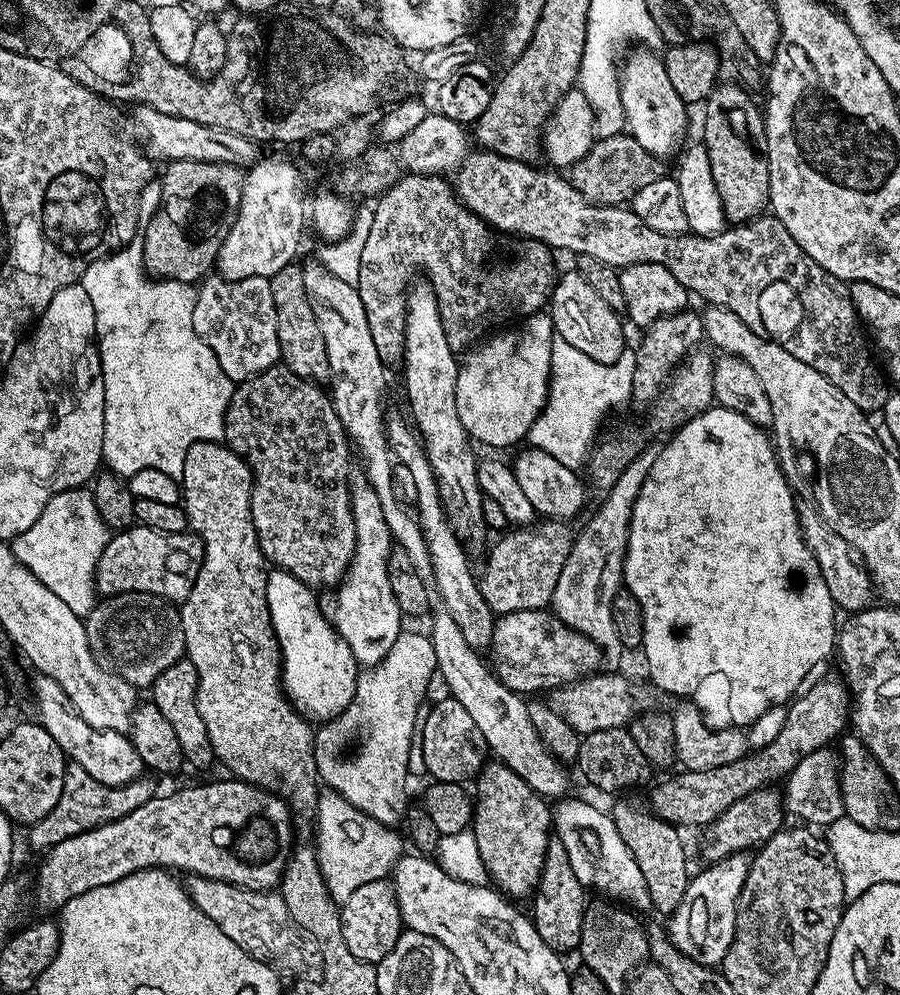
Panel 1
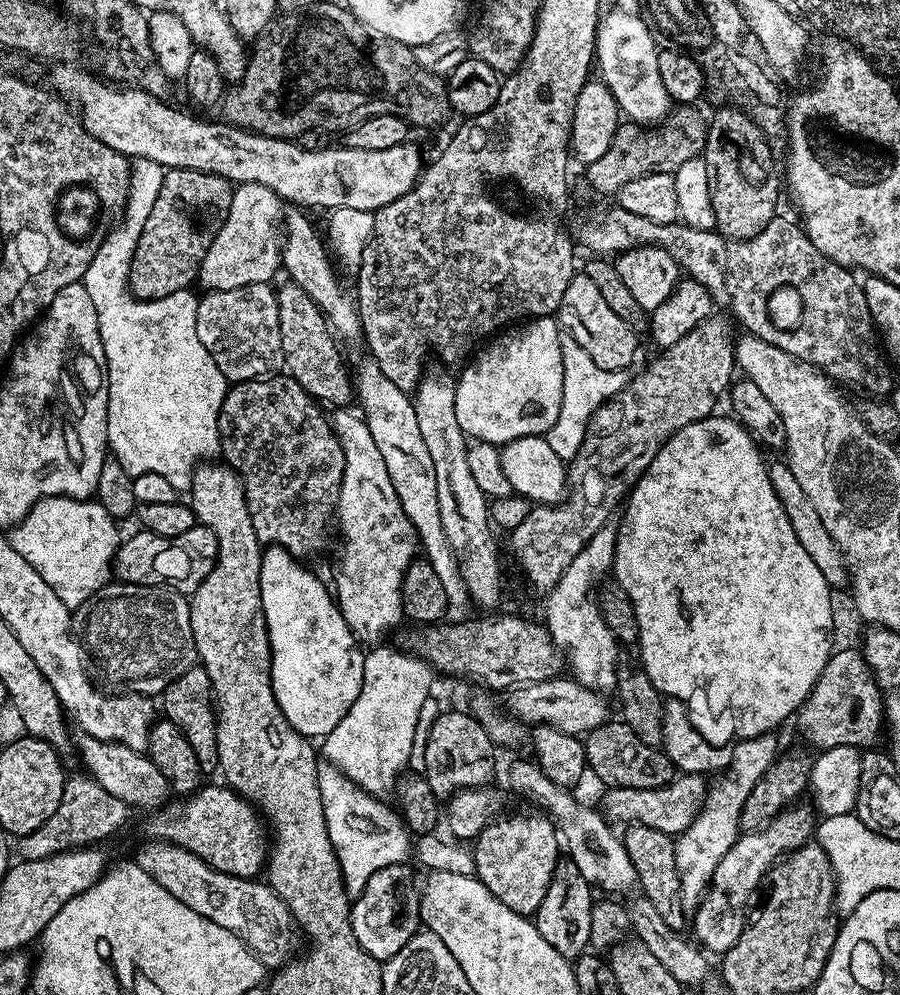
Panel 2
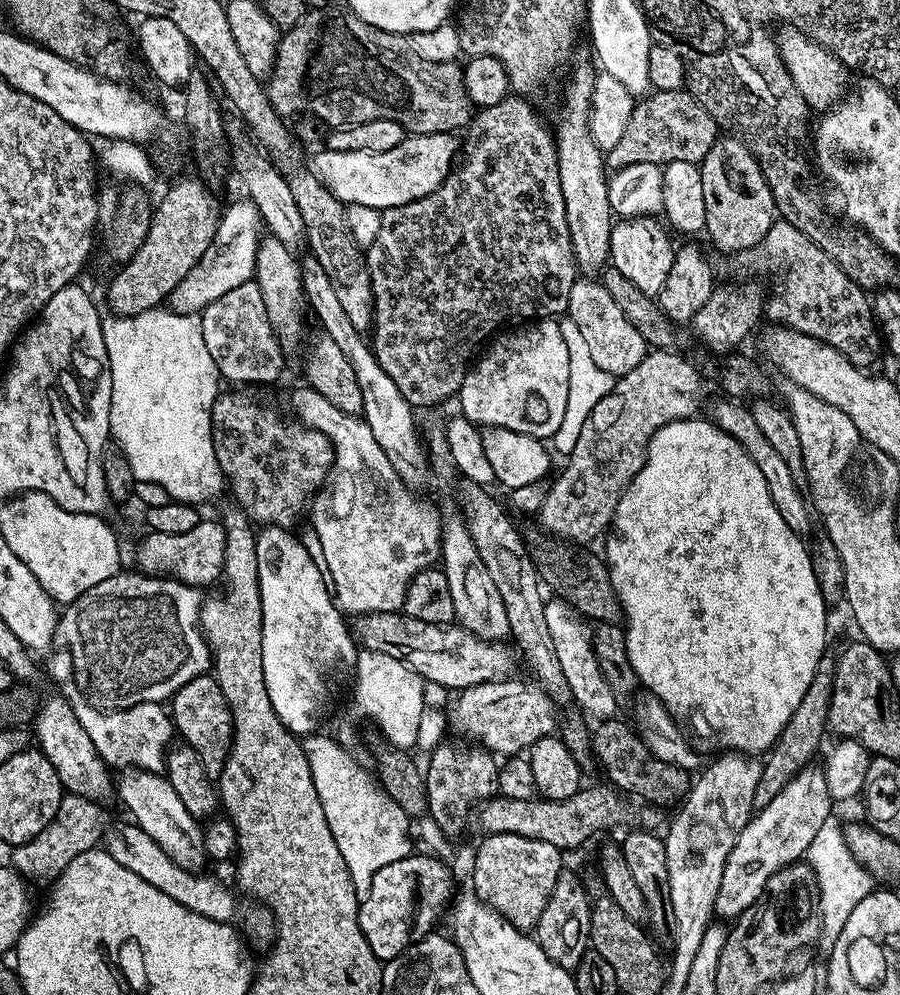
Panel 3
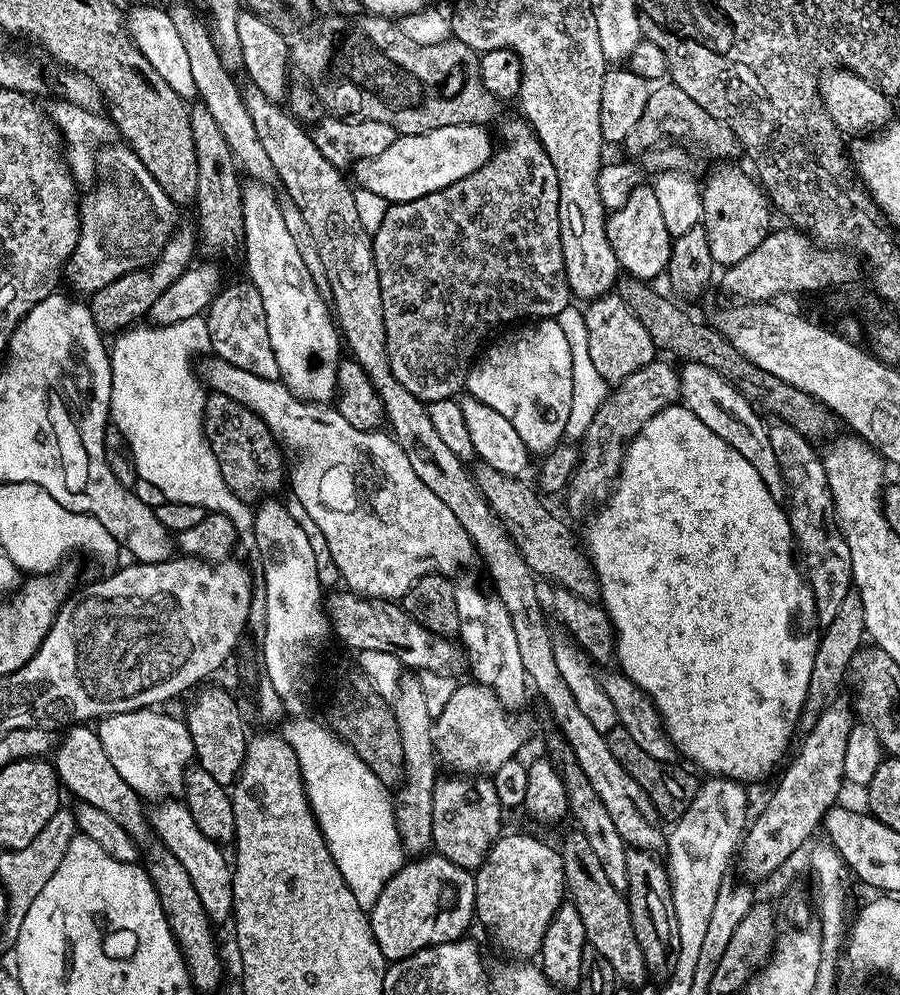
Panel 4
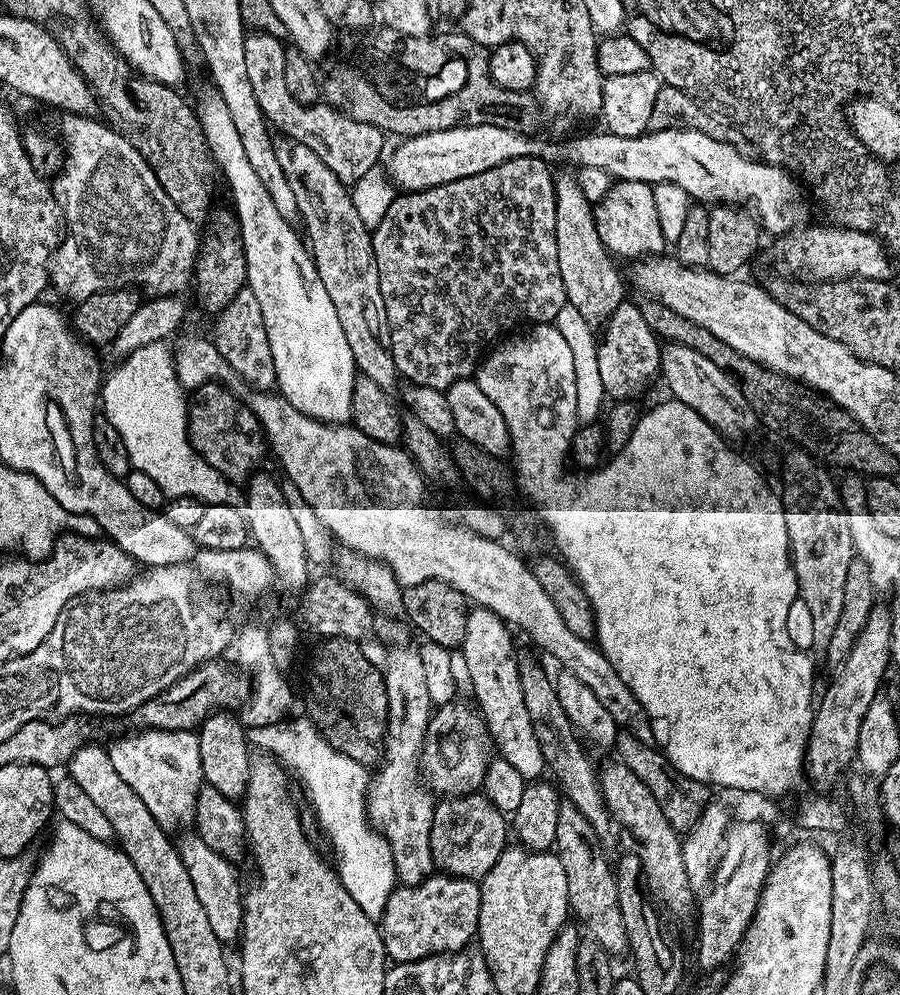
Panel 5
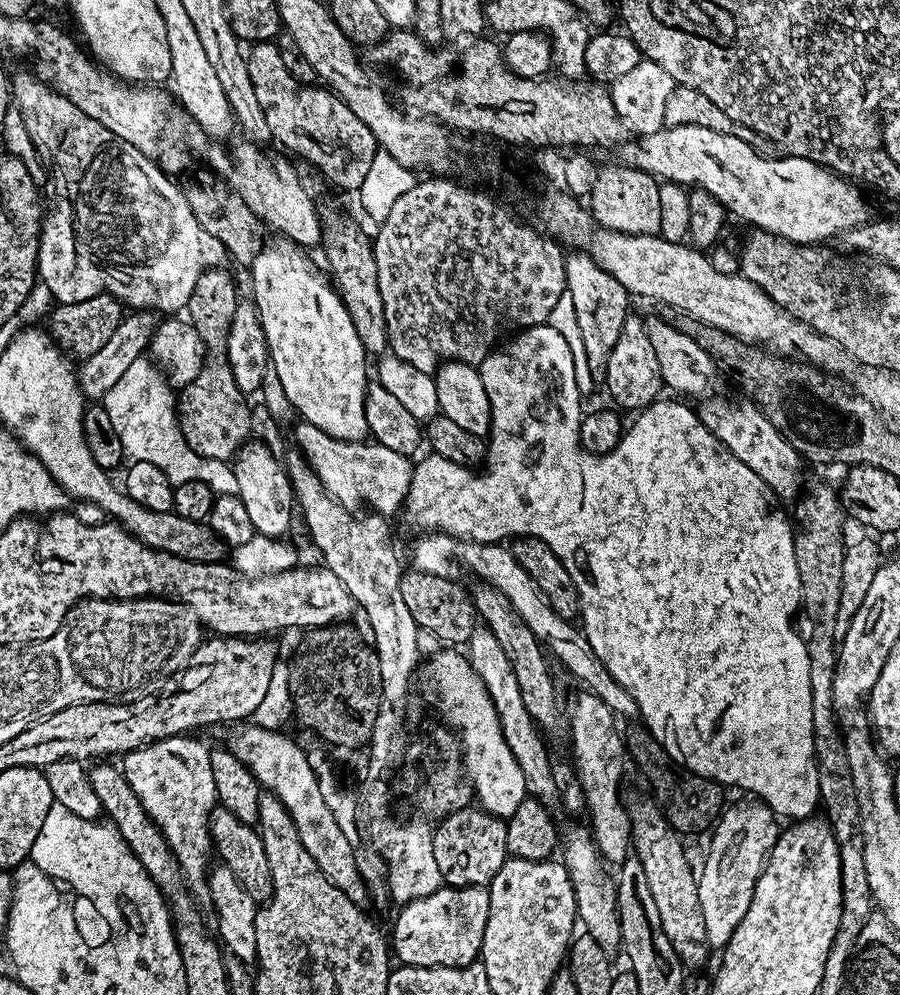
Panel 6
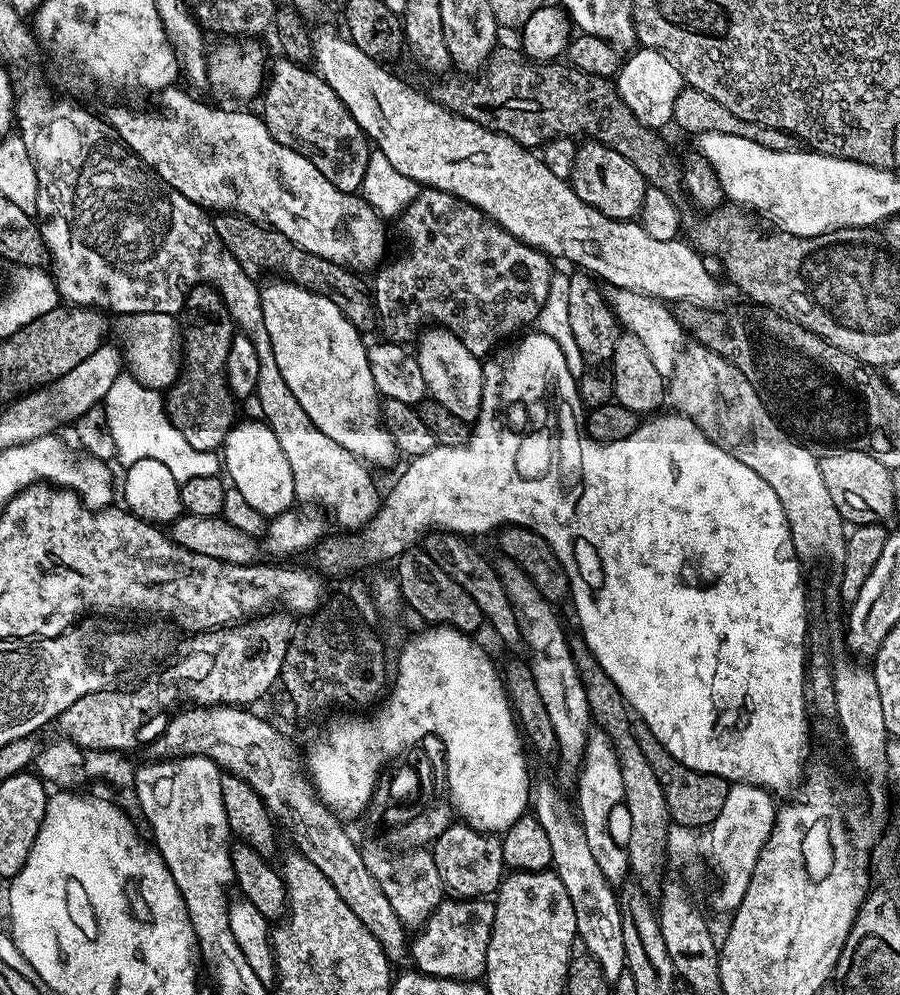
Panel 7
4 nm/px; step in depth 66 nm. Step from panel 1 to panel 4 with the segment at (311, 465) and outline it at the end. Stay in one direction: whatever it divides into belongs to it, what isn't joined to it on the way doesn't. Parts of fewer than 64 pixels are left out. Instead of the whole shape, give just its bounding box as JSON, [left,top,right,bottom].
[204,392,285,506]

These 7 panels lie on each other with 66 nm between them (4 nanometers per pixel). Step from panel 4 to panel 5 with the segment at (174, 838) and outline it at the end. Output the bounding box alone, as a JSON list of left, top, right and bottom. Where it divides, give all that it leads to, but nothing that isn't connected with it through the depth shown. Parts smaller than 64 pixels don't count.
[178,831,245,942]

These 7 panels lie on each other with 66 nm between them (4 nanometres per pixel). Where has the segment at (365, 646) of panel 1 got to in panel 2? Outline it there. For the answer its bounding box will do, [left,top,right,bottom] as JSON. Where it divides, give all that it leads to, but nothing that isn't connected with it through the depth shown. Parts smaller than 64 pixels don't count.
[330,410,418,642]

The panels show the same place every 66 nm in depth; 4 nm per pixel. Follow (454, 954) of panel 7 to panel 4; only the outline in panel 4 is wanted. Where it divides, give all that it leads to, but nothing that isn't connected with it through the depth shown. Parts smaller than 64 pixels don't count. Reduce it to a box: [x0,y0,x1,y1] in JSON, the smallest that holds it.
[370,854,475,962]

